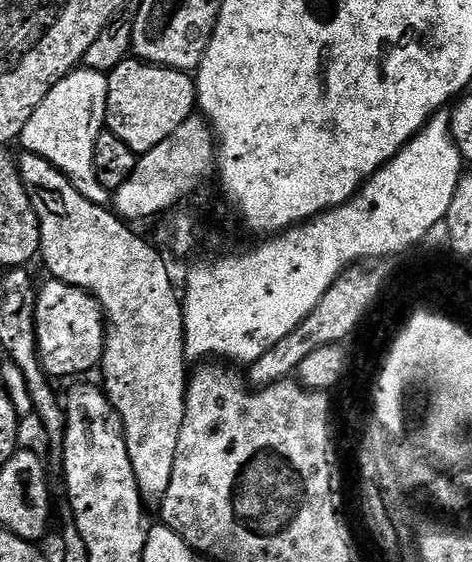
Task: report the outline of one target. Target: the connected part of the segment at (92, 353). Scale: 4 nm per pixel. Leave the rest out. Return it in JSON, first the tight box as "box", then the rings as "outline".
{"box":[36,279,107,380],"outline":[[[51,279],[38,288],[36,301],[36,341],[39,346],[39,359],[44,370],[52,380],[67,379],[70,375],[83,377],[86,371],[91,371],[103,362],[103,347],[107,344],[107,325],[103,306],[94,299],[88,291],[82,291],[59,279]]]}

